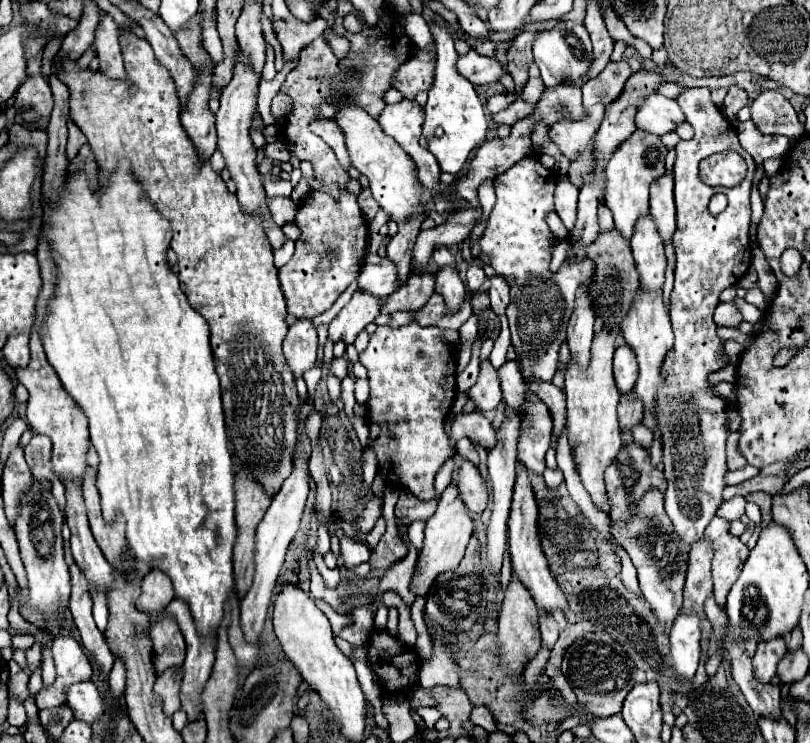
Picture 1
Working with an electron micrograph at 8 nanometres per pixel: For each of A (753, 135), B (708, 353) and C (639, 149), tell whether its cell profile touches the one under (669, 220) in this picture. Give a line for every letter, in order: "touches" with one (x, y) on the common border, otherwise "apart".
A: apart
B: touches (674, 203)
C: touches (650, 187)

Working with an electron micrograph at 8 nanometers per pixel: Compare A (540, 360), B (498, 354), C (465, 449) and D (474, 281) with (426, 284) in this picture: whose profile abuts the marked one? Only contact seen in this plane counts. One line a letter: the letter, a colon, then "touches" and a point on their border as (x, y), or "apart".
A: apart
B: apart
C: apart
D: apart

